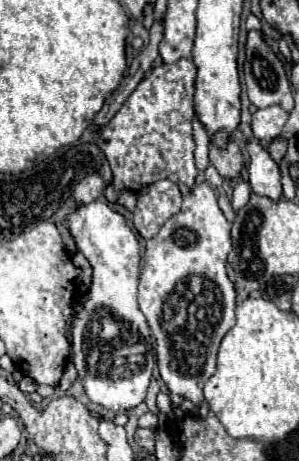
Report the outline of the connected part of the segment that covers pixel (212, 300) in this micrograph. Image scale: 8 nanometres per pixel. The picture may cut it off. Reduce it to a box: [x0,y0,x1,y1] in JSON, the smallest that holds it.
[139,183,235,405]

